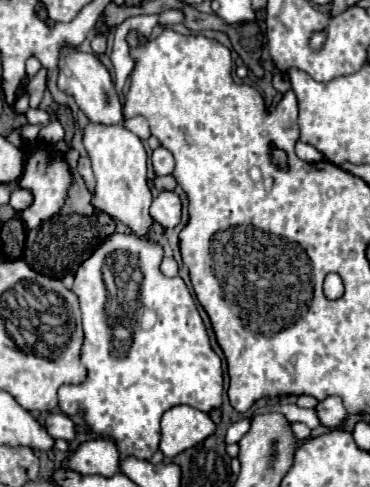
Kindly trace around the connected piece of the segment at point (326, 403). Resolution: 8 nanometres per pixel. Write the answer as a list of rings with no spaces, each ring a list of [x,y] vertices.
[[[328,396],[326,400],[318,402],[318,406],[314,410],[316,410],[316,416],[320,418],[320,422],[328,428],[340,426],[346,418],[346,408],[338,396]]]

